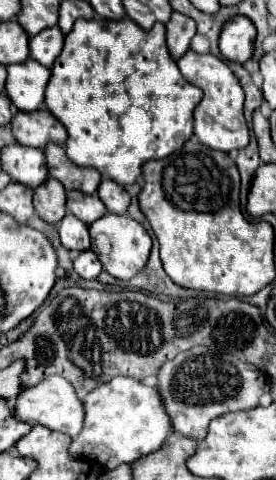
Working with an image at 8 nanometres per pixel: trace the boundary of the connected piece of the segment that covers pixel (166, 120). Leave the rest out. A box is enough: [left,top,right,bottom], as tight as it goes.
[45,17,203,185]

